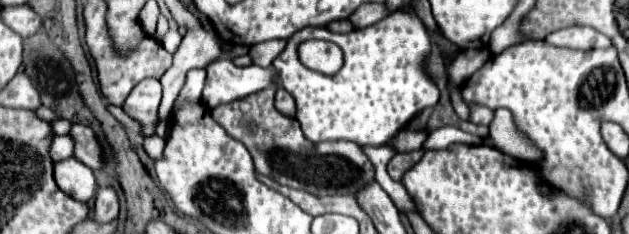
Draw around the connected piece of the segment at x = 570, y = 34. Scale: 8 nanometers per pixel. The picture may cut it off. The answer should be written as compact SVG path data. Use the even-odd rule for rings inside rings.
M570 26L558 32L552 32L546 36L546 42L554 46L566 46L566 48L580 48L580 50L590 50L590 48L606 48L610 46L610 38L604 36L602 32L586 26Z

